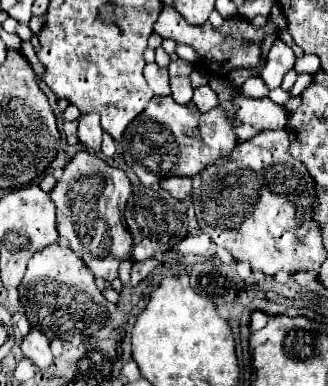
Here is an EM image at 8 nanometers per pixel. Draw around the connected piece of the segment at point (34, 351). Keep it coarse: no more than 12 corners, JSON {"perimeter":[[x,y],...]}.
{"perimeter":[[37,330],[25,336],[21,348],[39,370],[51,364],[49,340]]}

